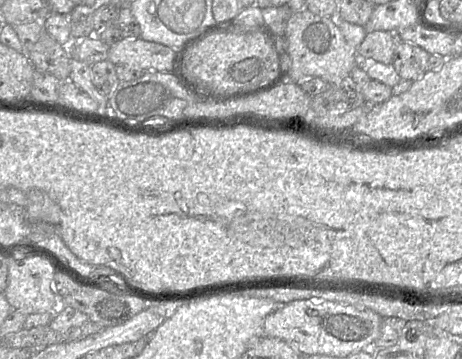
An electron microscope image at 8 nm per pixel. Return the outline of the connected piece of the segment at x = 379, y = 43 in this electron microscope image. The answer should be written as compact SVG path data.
M369 31L357 47L359 60L374 60L383 64L392 64L397 38L387 31Z

